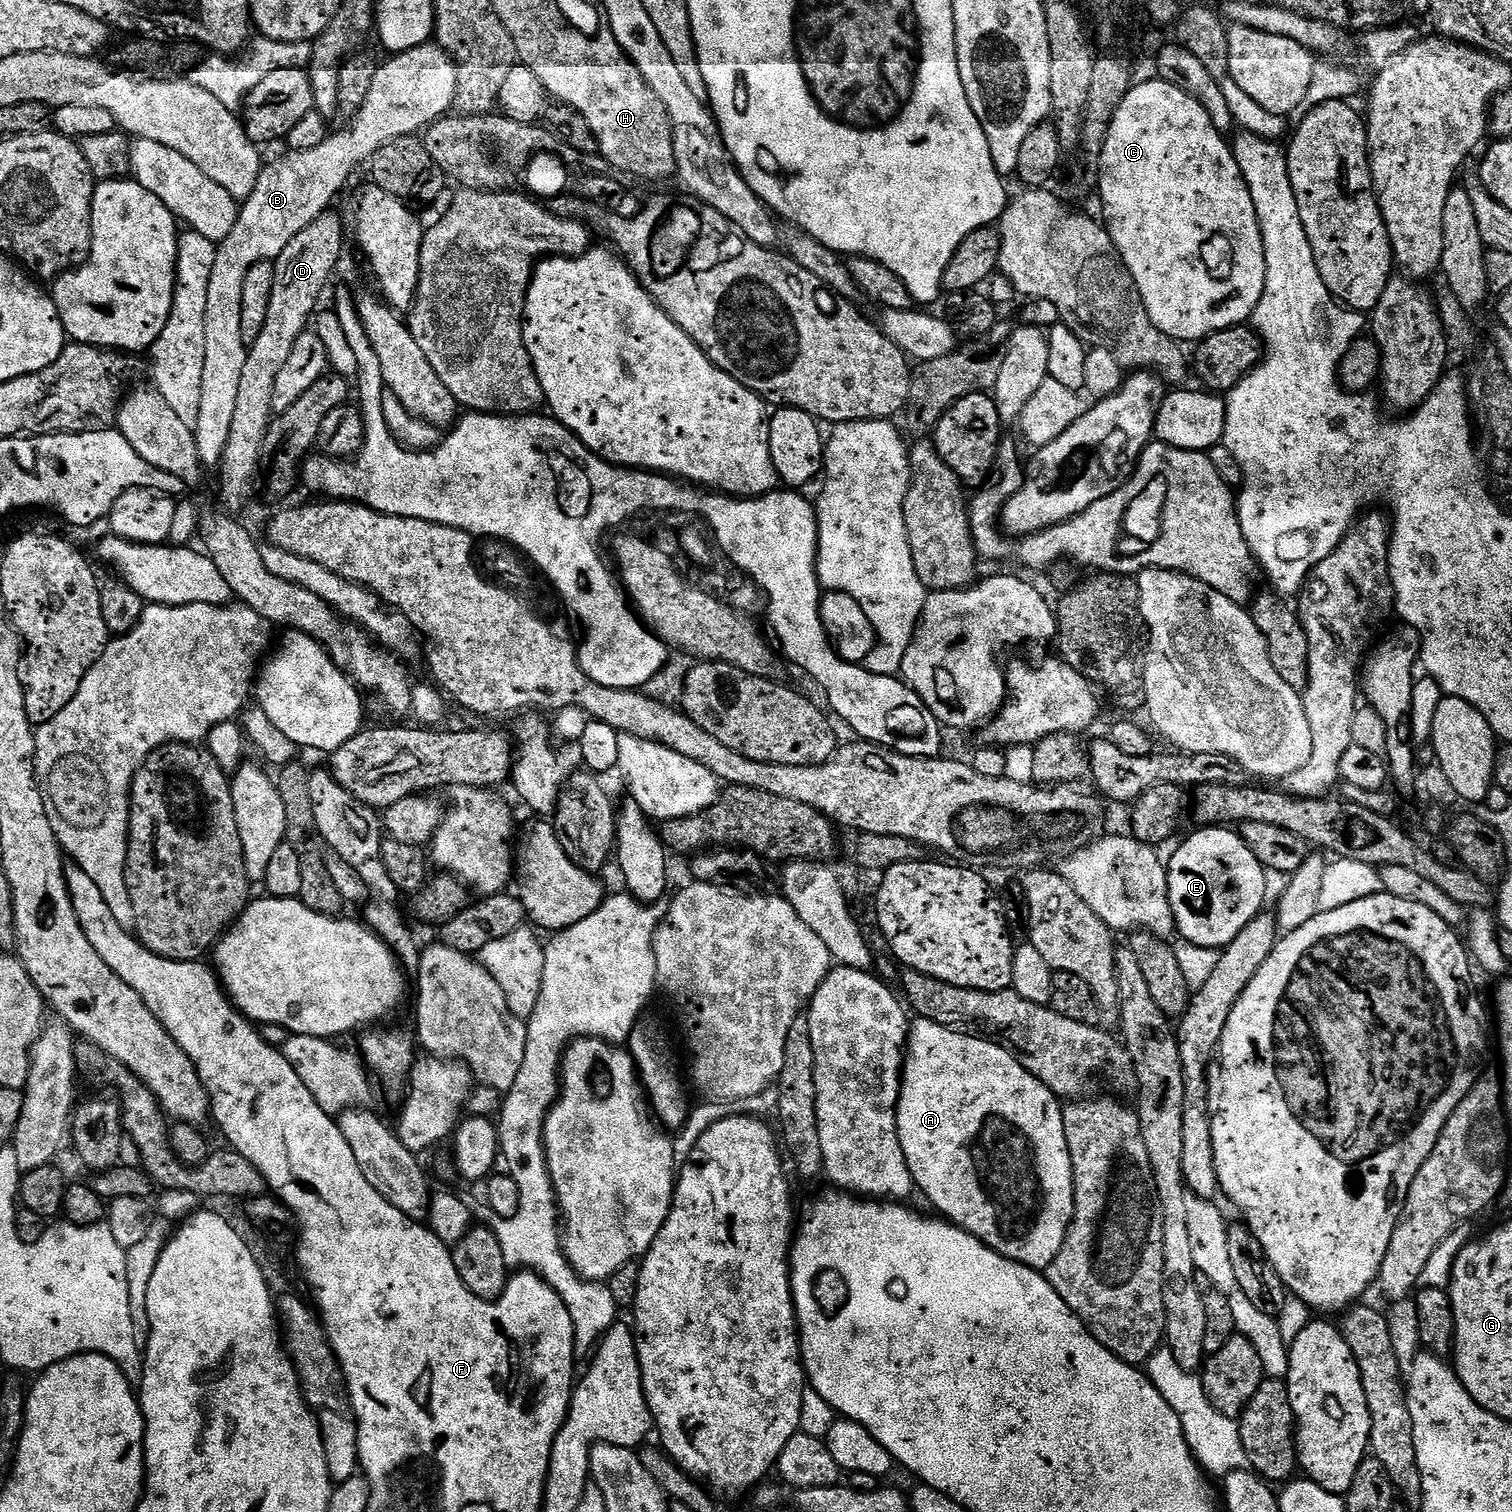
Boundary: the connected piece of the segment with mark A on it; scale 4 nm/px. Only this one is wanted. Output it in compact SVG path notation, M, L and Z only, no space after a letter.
M913 1019L908 1033L904 1067L900 1078L900 1097L896 1103L896 1133L902 1146L902 1156L908 1164L913 1185L924 1191L924 1196L937 1208L945 1221L951 1222L963 1232L978 1238L988 1248L993 1248L999 1256L1025 1264L1028 1268L1046 1270L1062 1250L1068 1233L1068 1224L1072 1220L1074 1206L1074 1178L1070 1150L1066 1146L1064 1133L1064 1113L1061 1101L1038 1078L1030 1075L1006 1050L990 1040L973 1036L967 1032L958 1032L929 1020Z

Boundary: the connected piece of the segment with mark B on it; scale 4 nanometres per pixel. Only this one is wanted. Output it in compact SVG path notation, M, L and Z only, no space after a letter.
M429 42L395 53L385 64L383 61L377 67L370 94L366 94L362 110L358 110L358 114L351 117L349 124L352 125L345 132L333 131L322 142L322 146L314 146L314 150L301 152L285 151L285 156L278 157L273 164L265 163L261 167L254 194L250 194L239 205L234 230L230 230L230 234L216 244L214 270L210 270L210 286L206 286L206 362L202 366L202 406L194 429L198 458L205 469L216 470L220 467L226 438L230 438L230 425L234 422L234 405L238 398L242 366L246 366L248 348L242 334L242 294L246 274L258 263L275 261L282 254L282 250L290 246L290 238L294 238L294 234L302 234L306 226L313 224L323 212L329 211L333 207L332 199L347 186L348 175L359 164L367 165L379 148L403 136L417 135L445 115L456 103L457 86L456 62L439 44Z

